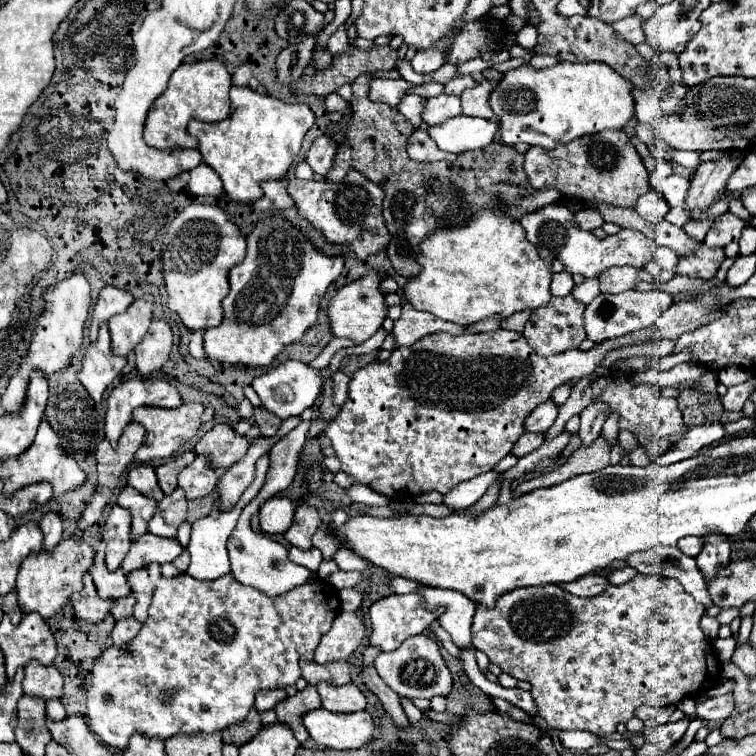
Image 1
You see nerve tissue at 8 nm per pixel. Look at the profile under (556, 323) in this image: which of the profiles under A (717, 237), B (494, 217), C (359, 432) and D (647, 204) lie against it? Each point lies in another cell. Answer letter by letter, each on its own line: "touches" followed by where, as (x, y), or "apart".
A: apart
B: touches (544, 304)
C: touches (544, 355)
D: apart

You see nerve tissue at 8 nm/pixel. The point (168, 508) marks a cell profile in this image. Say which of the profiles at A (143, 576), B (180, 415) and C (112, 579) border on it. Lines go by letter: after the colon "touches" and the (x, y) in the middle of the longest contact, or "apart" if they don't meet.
A: apart
B: apart
C: apart

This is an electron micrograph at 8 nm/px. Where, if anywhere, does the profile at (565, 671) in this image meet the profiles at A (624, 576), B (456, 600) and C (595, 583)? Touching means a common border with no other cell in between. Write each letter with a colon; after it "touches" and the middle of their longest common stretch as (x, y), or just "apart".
A: touches (624, 582)
B: touches (471, 624)
C: touches (579, 595)

